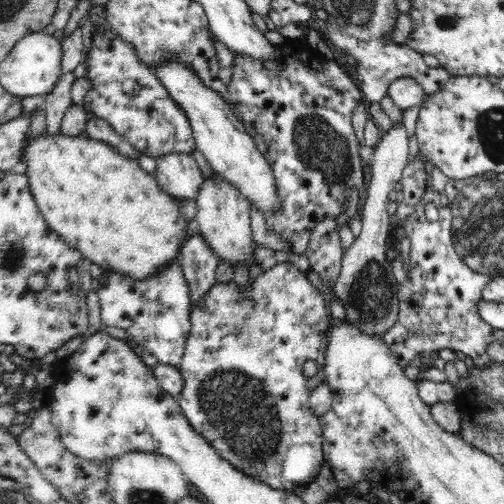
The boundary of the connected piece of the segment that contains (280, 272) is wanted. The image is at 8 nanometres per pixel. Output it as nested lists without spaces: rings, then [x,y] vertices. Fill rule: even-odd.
[[[284,261],[265,270],[243,287],[240,287],[233,278],[228,282],[216,281],[201,296],[201,299],[197,300],[197,303],[191,303],[189,317],[190,330],[185,338],[184,352],[177,366],[183,378],[183,384],[176,399],[190,427],[208,441],[220,457],[228,461],[236,471],[262,481],[275,490],[281,489],[292,493],[292,490],[296,490],[296,486],[302,486],[301,484],[314,480],[316,474],[320,472],[320,464],[323,464],[325,457],[322,428],[319,424],[319,416],[310,407],[310,395],[326,378],[326,371],[323,369],[326,362],[326,352],[328,352],[328,330],[330,330],[332,318],[329,316],[329,308],[326,307],[322,294],[308,281],[307,272],[300,271],[290,261]],[[309,358],[315,360],[318,366],[318,376],[306,377],[304,375],[302,366]]]

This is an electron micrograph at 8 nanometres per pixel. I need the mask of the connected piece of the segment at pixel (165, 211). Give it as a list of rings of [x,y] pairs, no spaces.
[[[60,130],[56,134],[42,131],[35,137],[26,133],[19,162],[20,164],[24,164],[24,174],[26,175],[31,195],[48,227],[53,232],[56,232],[56,234],[59,234],[60,238],[65,240],[72,248],[78,249],[82,253],[83,258],[87,260],[87,263],[96,263],[102,267],[102,270],[120,271],[126,275],[130,275],[130,277],[141,279],[155,273],[162,265],[170,262],[176,253],[179,253],[179,248],[181,247],[180,237],[186,232],[186,224],[188,222],[185,222],[178,212],[178,200],[158,188],[156,179],[151,173],[147,173],[138,165],[137,159],[131,159],[122,155],[121,152],[118,152],[117,148],[102,140],[96,140],[82,134],[74,136],[66,135]]]

